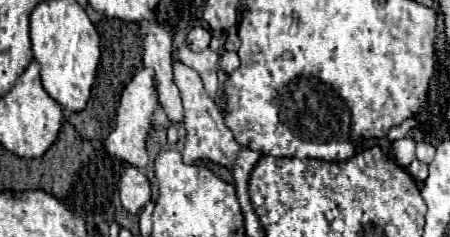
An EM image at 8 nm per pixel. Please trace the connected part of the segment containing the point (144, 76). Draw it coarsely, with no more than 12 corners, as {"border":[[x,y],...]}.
{"border":[[153,69],[133,75],[121,93],[109,155],[145,169],[157,107]]}

